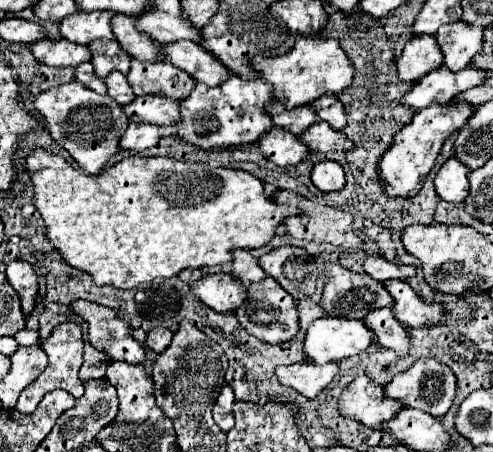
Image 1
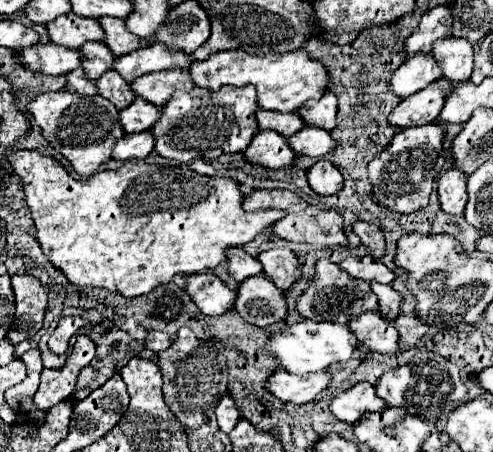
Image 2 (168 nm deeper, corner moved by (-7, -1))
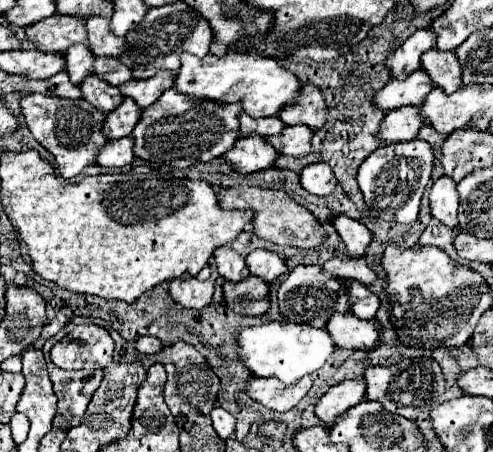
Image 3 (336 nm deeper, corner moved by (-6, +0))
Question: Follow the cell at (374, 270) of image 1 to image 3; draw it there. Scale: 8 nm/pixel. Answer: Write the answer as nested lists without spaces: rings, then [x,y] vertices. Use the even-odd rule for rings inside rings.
[[[339,254],[331,260],[327,260],[323,264],[323,272],[335,276],[335,278],[343,278],[343,280],[361,280],[363,284],[371,284],[377,280],[377,274],[373,272],[373,268],[365,262],[365,258],[351,258],[347,254]]]

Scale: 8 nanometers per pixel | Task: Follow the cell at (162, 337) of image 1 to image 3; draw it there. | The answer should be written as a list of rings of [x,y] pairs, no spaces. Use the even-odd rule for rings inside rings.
[[[141,336],[137,342],[135,342],[135,348],[143,354],[157,354],[159,350],[163,350],[163,344],[159,338],[153,338],[153,336]]]

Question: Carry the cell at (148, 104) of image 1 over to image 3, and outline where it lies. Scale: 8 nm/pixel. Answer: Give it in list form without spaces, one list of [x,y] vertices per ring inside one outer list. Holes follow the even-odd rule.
[[[125,98],[121,102],[121,106],[117,106],[117,110],[107,114],[107,122],[105,122],[107,138],[131,136],[133,128],[137,126],[137,122],[141,118],[141,112],[143,110],[137,106],[137,102],[131,102],[131,98]]]

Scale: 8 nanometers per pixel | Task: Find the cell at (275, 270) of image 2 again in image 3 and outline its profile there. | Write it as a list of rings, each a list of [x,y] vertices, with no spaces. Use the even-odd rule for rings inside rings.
[[[255,250],[245,258],[245,262],[247,262],[251,274],[267,280],[269,284],[273,284],[275,280],[285,276],[289,270],[285,266],[285,260],[277,252],[271,252],[271,250]]]

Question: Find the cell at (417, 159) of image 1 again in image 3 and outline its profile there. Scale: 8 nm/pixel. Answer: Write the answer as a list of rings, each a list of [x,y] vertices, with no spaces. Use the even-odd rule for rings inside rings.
[[[419,138],[409,142],[395,142],[391,146],[381,146],[375,152],[371,152],[357,172],[357,182],[365,196],[369,212],[383,220],[413,224],[419,214],[419,204],[425,186],[431,182],[433,160],[433,146],[427,140]]]

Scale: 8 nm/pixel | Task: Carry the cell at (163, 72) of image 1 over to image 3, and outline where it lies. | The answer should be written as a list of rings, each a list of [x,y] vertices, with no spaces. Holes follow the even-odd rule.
[[[159,70],[147,80],[131,80],[119,86],[123,96],[133,98],[141,108],[151,106],[167,88],[175,84],[175,74],[171,70]]]

